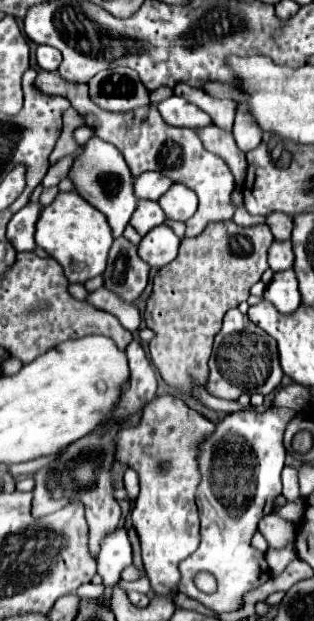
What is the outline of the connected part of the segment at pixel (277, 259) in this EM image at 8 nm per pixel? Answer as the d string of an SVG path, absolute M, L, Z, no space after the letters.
M274 240L274 242L272 242L272 248L268 250L268 264L270 264L270 268L272 268L274 272L292 268L292 264L294 264L292 244L290 244L288 240L286 240L286 242Z

